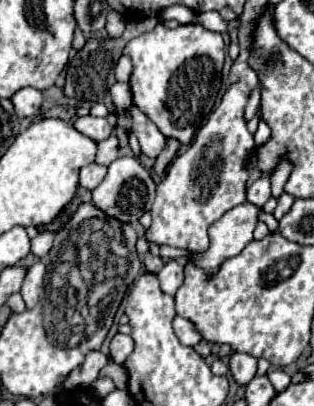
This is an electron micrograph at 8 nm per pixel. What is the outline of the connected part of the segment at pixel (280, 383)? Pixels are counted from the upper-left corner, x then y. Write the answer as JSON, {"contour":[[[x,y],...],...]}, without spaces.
{"contour":[[[276,370],[276,372],[268,372],[268,378],[270,382],[274,384],[276,390],[284,390],[288,386],[288,374],[282,372],[282,370]]]}

